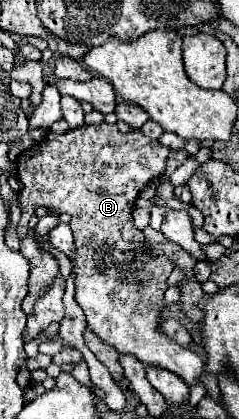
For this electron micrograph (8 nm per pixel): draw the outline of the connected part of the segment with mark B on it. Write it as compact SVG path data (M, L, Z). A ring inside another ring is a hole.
M102 121L98 125L84 125L78 129L70 129L60 135L48 131L40 143L34 143L30 149L22 151L16 159L16 177L22 185L22 189L18 193L22 217L20 217L16 231L18 231L20 239L24 239L28 235L28 219L30 219L30 215L34 215L36 207L48 207L58 213L68 213L72 217L70 227L72 227L74 245L76 245L74 259L72 259L74 277L76 277L74 279L76 281L76 301L86 315L88 327L104 343L116 347L118 353L132 353L146 365L156 365L156 367L174 371L188 385L194 385L196 381L202 379L202 383L208 389L208 395L218 399L220 389L218 389L216 375L202 377L202 373L204 373L202 359L194 351L184 349L178 343L174 343L174 339L164 335L164 331L160 329L162 311L166 307L166 301L164 301L164 291L168 287L166 281L174 269L174 263L166 261L164 255L158 255L150 247L144 233L140 229L136 229L134 217L132 217L138 193L152 179L156 179L164 173L168 153L170 153L168 147L160 145L158 139L150 139L150 137L142 135L140 129L120 133L116 125L110 125L106 121ZM100 265L104 267L104 271L98 269Z

